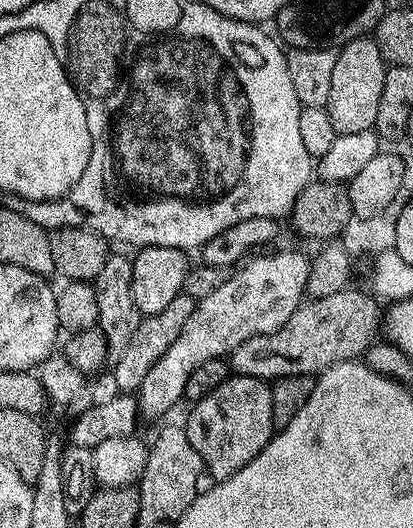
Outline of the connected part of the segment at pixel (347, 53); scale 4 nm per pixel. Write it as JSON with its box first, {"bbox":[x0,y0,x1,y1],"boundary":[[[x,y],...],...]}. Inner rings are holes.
{"bbox":[325,37,387,134],"boundary":[[[376,37],[356,38],[337,50],[331,76],[331,96],[327,96],[325,111],[331,116],[331,124],[335,124],[338,134],[374,129],[375,116],[379,116],[379,99],[383,97],[386,69],[387,63],[379,52]]]}

